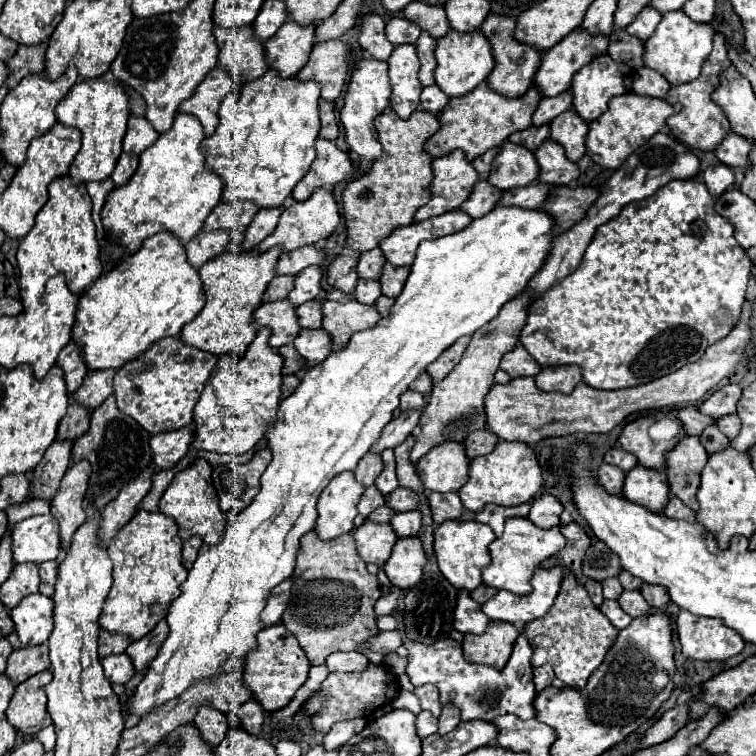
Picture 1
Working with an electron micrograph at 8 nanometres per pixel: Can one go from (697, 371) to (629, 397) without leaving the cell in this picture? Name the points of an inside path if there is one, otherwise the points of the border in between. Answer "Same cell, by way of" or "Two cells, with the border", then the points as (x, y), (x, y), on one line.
Same cell, by way of (684, 395)

